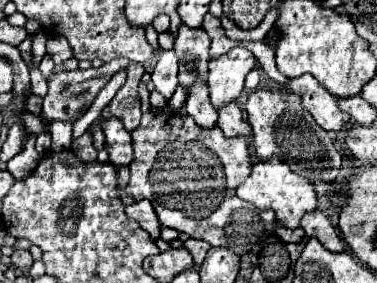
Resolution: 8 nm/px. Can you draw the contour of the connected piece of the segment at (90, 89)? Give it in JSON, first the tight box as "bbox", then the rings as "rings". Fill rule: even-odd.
{"bbox":[42,59,132,121],"rings":[[[114,59],[110,63],[104,63],[102,67],[98,69],[76,69],[76,71],[60,71],[60,73],[54,73],[50,79],[48,79],[48,95],[44,97],[44,107],[42,107],[42,117],[46,117],[48,121],[76,121],[80,117],[80,111],[84,105],[92,105],[94,97],[98,95],[98,91],[112,79],[114,73],[126,69],[132,61],[128,59]]]}

